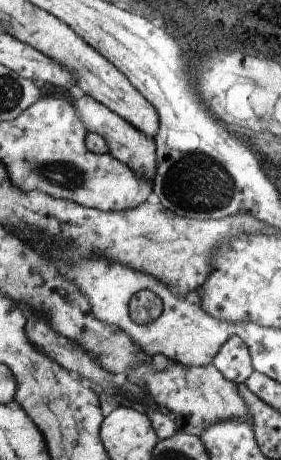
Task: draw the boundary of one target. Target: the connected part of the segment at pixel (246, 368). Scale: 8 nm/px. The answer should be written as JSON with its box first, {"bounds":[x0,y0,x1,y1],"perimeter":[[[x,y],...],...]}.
{"bounds":[212,336,254,384],"perimeter":[[[233,336],[221,347],[219,354],[212,362],[215,368],[224,373],[233,384],[243,384],[254,371],[251,356],[245,342],[239,336]]]}

